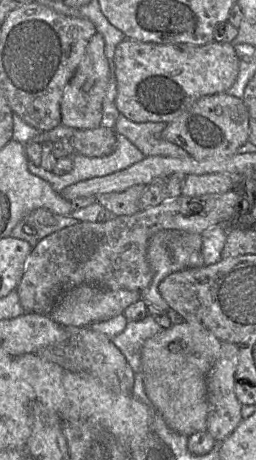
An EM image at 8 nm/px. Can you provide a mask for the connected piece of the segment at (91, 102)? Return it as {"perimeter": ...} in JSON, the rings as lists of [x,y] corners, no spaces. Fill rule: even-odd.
{"perimeter":[[[96,32],[91,37],[81,63],[62,95],[60,103],[61,124],[78,130],[100,127],[103,99],[107,91],[108,81],[109,67],[105,55],[105,40],[100,33]]]}

